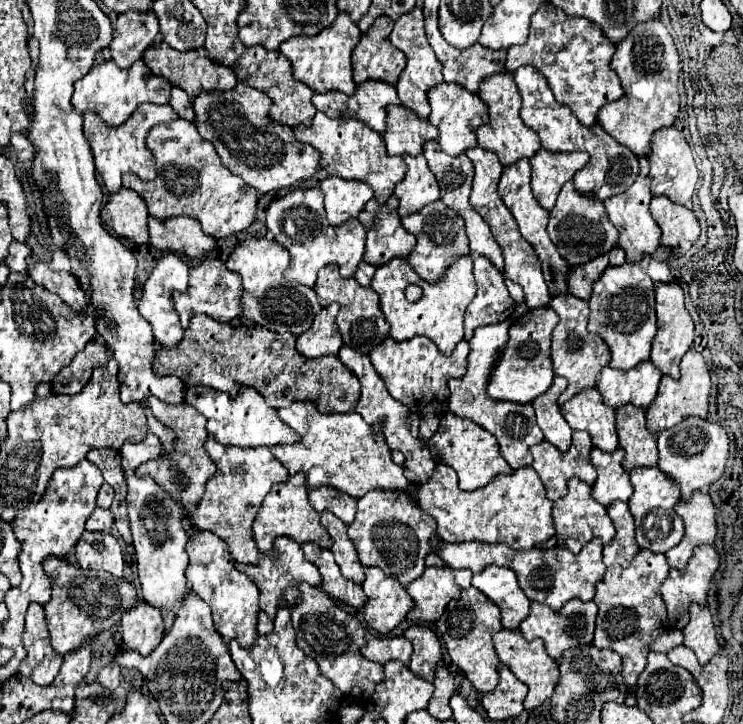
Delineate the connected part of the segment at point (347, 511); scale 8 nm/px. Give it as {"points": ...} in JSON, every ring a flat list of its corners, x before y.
{"points":[[318,487,308,493,308,499,312,507,322,513,322,511,332,511,342,523,352,523,356,517,356,497,350,497,344,491,338,491,334,487]]}

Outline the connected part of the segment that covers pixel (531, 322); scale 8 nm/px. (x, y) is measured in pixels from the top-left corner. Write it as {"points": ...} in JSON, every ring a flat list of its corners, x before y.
{"points":[[538,307,532,311,526,311,520,319,512,323,510,339,504,345,494,371,488,381,488,397,498,401,514,401,514,403,530,403,538,395,542,395,552,379,552,361,550,361,550,335,558,323,558,315,552,311,552,307]]}

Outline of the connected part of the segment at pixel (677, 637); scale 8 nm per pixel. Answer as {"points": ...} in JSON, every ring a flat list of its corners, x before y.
{"points":[[668,629,666,633,662,633,660,637,656,637,656,639,652,641,652,651,668,653,670,649,682,645,682,639,684,639,684,635,682,635,680,629]]}

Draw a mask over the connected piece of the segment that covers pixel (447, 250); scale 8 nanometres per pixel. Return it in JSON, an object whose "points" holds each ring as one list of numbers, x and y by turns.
{"points":[[434,201,430,205,422,207,422,211,402,217,402,227,408,233,412,233,418,241,416,247,412,249,412,253,408,255,408,263,426,281,438,281,444,275,448,265,452,265,458,257,470,253,462,217,456,211,452,211,450,207,446,207,442,201]]}

